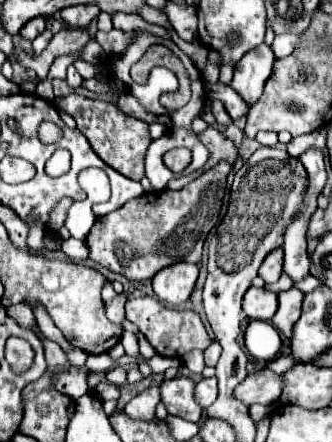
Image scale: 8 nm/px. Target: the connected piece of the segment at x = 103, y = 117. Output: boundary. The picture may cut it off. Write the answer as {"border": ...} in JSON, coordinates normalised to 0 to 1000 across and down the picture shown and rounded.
{"border":[[[205,215],[175,233],[175,247],[211,256],[229,269],[235,292],[253,301],[289,351],[331,373],[337,382],[361,387],[373,400],[422,410],[434,400],[434,351],[446,328],[458,324],[446,278],[380,260],[349,233],[331,229],[283,229],[247,215]]]}

